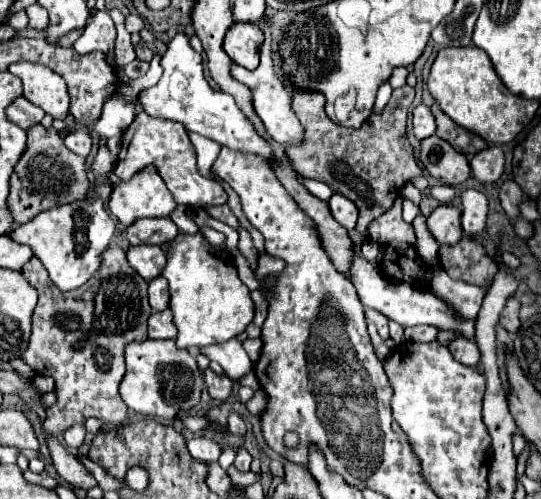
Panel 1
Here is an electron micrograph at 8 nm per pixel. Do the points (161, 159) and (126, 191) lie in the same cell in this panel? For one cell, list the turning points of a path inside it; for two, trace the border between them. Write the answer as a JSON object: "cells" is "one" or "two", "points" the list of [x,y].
{"cells":"two","points":[[121,181],[130,180],[134,175],[139,174],[142,169],[154,166],[158,170],[160,177],[164,180],[165,186],[168,186],[177,204]]}

